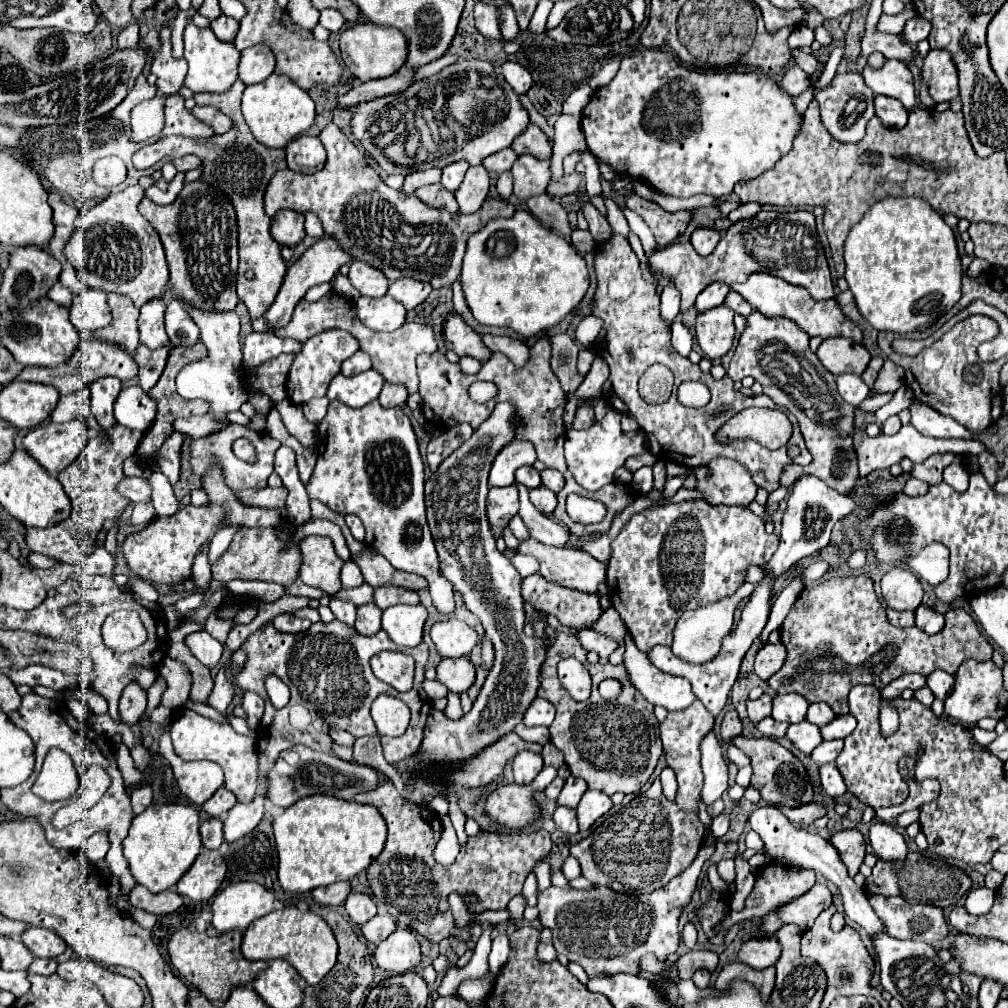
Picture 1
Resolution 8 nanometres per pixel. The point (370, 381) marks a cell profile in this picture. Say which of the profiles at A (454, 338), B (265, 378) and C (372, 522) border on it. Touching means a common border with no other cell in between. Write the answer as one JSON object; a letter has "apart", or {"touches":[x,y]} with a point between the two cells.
{"A":"apart","B":"apart","C":{"touches":[350,405]}}

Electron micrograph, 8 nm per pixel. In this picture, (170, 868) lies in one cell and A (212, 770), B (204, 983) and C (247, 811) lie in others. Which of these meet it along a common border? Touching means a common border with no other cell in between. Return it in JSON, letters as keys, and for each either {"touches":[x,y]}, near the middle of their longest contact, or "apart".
{"A":{"touches":[193,805]},"B":"apart","C":"apart"}

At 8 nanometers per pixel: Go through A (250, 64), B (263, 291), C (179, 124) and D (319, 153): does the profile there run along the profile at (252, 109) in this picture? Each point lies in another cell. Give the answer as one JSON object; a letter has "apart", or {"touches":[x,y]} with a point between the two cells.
{"A":{"touches":[260,81]},"B":{"touches":[249,126]},"C":"apart","D":{"touches":[294,139]}}

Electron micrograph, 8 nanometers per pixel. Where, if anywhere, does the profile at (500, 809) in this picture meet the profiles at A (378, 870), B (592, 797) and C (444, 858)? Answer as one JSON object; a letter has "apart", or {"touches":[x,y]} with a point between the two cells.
{"A":{"touches":[517,830]},"B":"apart","C":"apart"}

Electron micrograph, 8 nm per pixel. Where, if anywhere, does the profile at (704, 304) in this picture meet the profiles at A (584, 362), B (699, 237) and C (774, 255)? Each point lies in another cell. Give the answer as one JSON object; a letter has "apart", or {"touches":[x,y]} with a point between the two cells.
{"A":"apart","B":"apart","C":{"touches":[707,286]}}

